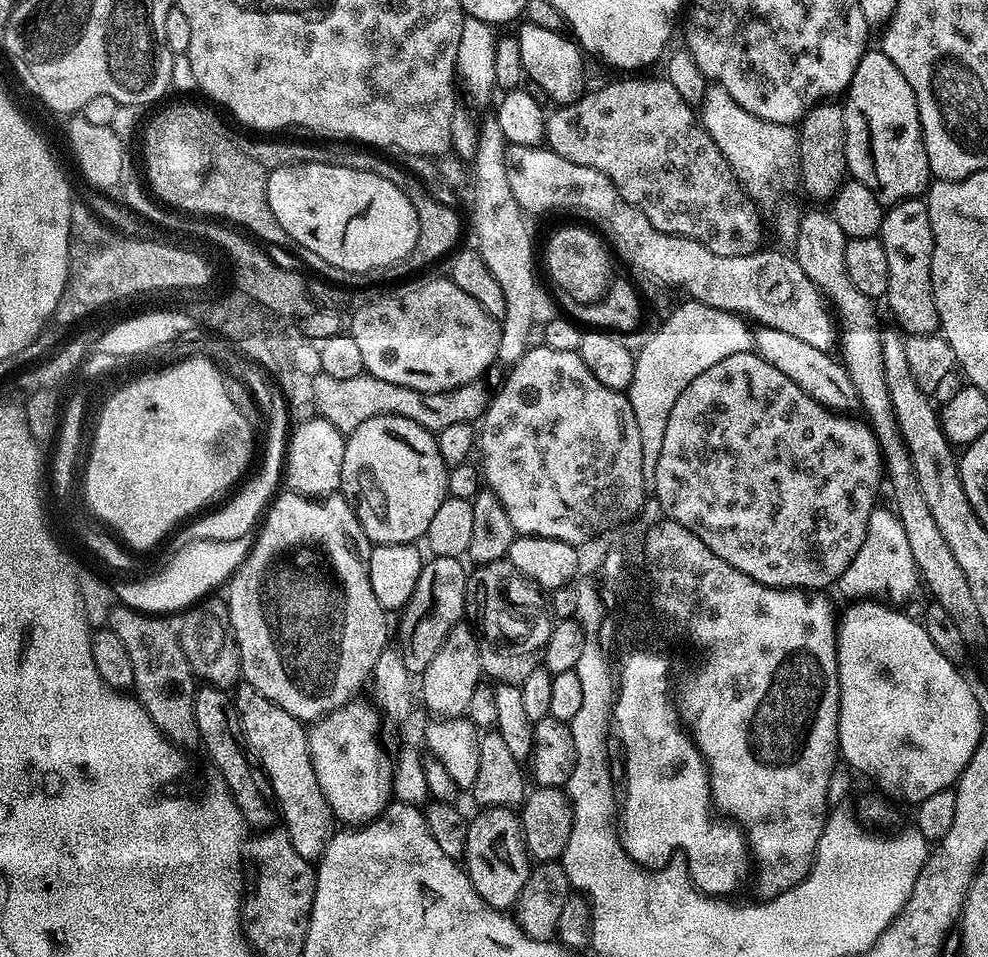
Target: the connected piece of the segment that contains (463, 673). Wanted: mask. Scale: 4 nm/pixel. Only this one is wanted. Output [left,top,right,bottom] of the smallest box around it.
[418,623,482,718]

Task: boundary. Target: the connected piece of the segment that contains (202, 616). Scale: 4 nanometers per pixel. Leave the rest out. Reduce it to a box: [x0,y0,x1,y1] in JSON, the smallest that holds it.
[178,598,242,690]

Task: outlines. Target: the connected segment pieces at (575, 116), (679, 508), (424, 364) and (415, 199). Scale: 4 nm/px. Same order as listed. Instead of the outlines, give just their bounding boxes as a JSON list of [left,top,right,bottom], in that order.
[[546,78,764,256],[651,351,882,590],[350,275,500,392],[348,146,461,282]]

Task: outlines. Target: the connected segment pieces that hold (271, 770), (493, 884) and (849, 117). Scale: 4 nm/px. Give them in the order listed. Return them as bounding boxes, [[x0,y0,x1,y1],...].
[[234,682,334,862],[462,808,530,909],[842,50,930,206]]

